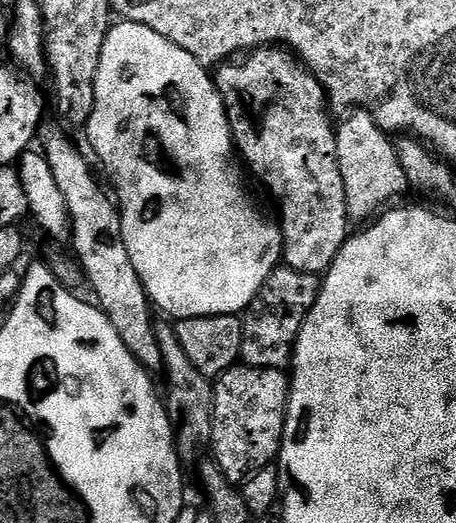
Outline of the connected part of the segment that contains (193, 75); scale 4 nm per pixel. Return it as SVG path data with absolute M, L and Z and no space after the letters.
M130 20L114 23L103 42L103 54L99 58L99 70L95 74L95 106L91 110L88 124L84 125L83 132L89 135L89 144L93 147L94 154L105 163L105 172L113 183L112 191L115 193L115 200L121 213L123 246L127 246L131 266L135 266L135 274L139 274L154 309L161 311L162 308L167 315L173 316L169 318L177 320L219 314L235 316L244 313L255 298L255 294L259 294L263 282L267 282L270 274L282 263L281 225L276 219L268 220L257 209L256 202L249 197L249 192L245 189L245 180L241 177L242 165L235 155L233 131L225 113L225 100L219 94L210 69L195 58L191 58L187 50L175 46L175 42L163 38L163 34L147 30L147 26L139 26Z

